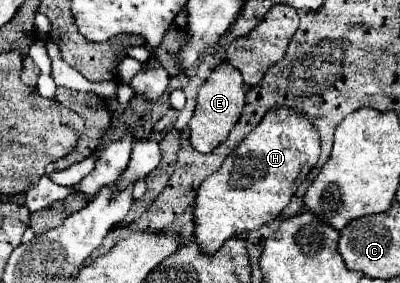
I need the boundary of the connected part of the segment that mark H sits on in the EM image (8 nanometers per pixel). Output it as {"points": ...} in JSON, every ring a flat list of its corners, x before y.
{"points":[[289,108,269,110,257,128,237,146,233,154,225,158,221,168,203,180,195,200,195,242,199,242,205,254,215,254,225,240,243,232,257,230,259,226,275,220,283,208,291,202,299,184,307,178,321,154,321,140,317,128,303,114]]}

